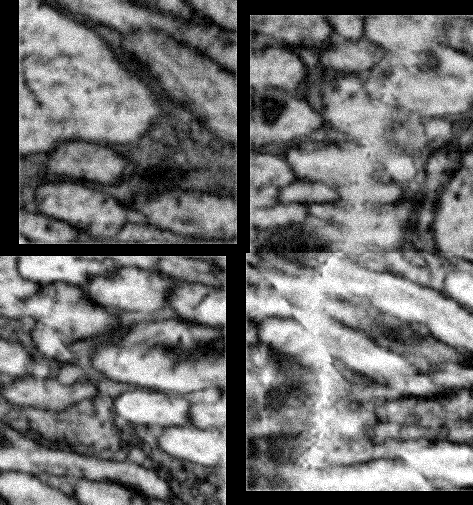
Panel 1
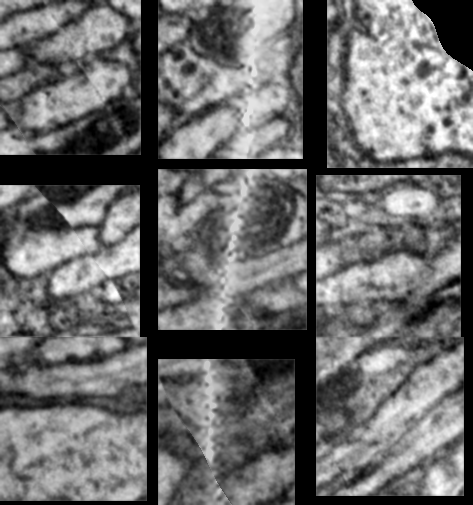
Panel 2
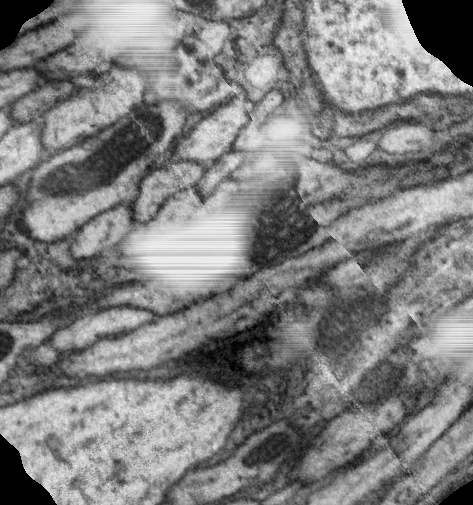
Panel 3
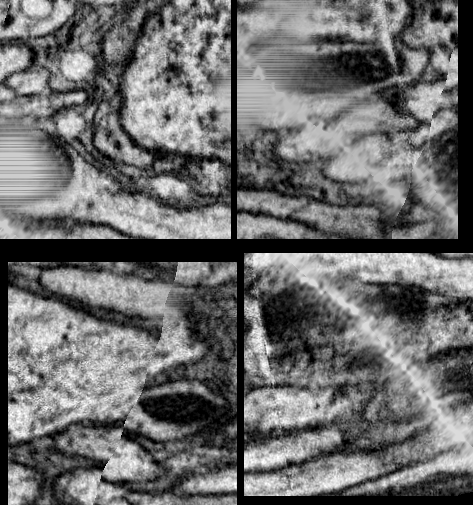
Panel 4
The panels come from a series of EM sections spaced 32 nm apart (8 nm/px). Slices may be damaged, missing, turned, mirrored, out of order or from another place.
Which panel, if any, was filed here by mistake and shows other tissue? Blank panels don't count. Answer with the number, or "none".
none

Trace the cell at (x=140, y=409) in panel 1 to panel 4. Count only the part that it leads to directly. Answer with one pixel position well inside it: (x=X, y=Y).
(x=307, y=146)

